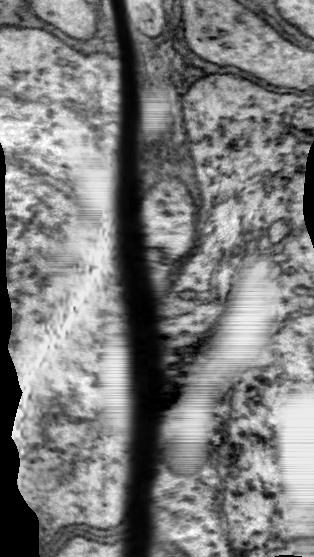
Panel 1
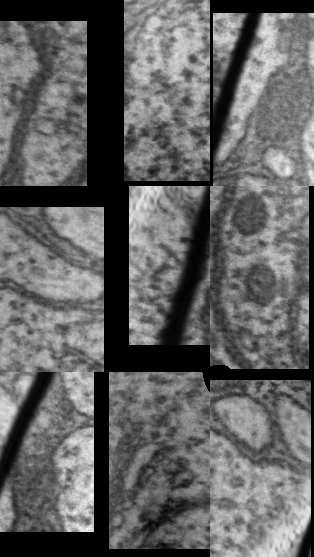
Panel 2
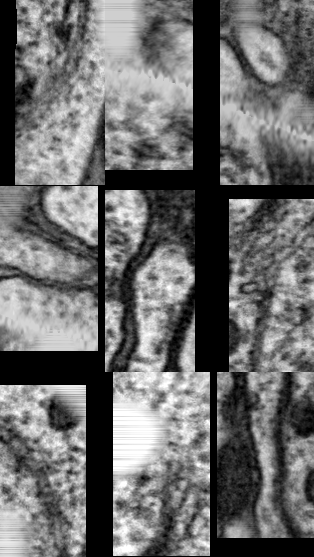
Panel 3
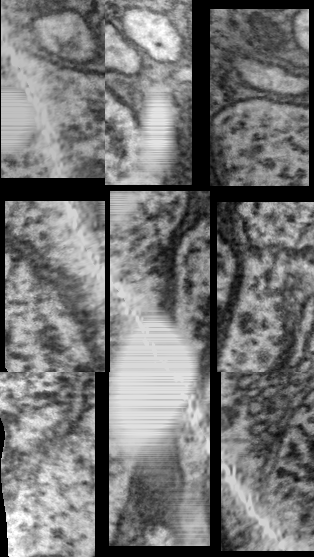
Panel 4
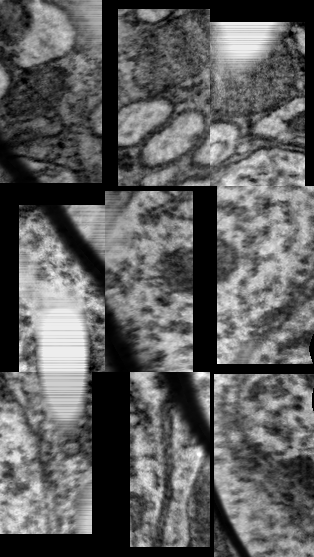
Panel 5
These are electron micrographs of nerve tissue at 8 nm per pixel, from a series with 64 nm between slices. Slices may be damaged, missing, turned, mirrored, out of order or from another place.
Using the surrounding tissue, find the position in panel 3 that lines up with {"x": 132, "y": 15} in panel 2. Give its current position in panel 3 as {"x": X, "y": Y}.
{"x": 270, "y": 255}

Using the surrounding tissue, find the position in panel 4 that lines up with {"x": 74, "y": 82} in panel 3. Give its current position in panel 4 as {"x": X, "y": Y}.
{"x": 84, "y": 452}

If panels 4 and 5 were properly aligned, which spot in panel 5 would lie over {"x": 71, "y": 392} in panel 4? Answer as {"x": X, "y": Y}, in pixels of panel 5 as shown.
{"x": 228, "y": 449}

